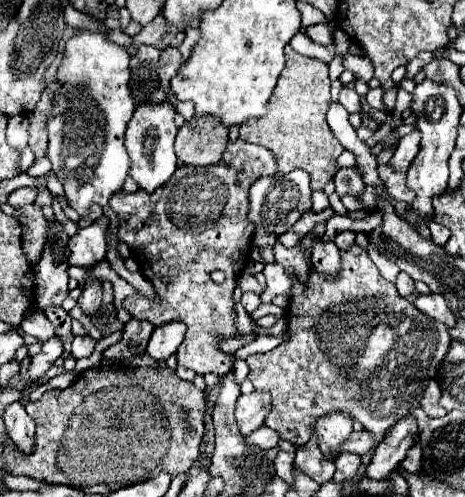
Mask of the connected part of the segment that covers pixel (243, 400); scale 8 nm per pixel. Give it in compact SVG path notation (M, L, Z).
M253 391L249 395L241 395L235 405L235 419L243 435L253 433L265 423L265 417L271 411L271 397L267 391Z

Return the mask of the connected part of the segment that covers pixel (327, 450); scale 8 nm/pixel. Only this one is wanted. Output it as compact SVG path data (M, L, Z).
M329 413L317 419L315 433L317 433L317 445L323 451L325 457L331 455L353 431L353 419L345 413Z

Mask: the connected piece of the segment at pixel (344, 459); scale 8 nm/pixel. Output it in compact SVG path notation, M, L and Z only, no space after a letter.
M341 453L337 459L335 459L335 465L337 465L337 471L335 471L335 481L347 481L347 479L353 479L355 477L355 471L361 463L361 457L355 455L355 453Z

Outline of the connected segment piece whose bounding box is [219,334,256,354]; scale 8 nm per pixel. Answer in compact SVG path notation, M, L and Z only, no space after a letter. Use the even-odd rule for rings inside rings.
M250 334L239 337L226 337L219 342L219 348L224 353L235 353L237 349L251 343L256 338L256 334Z

